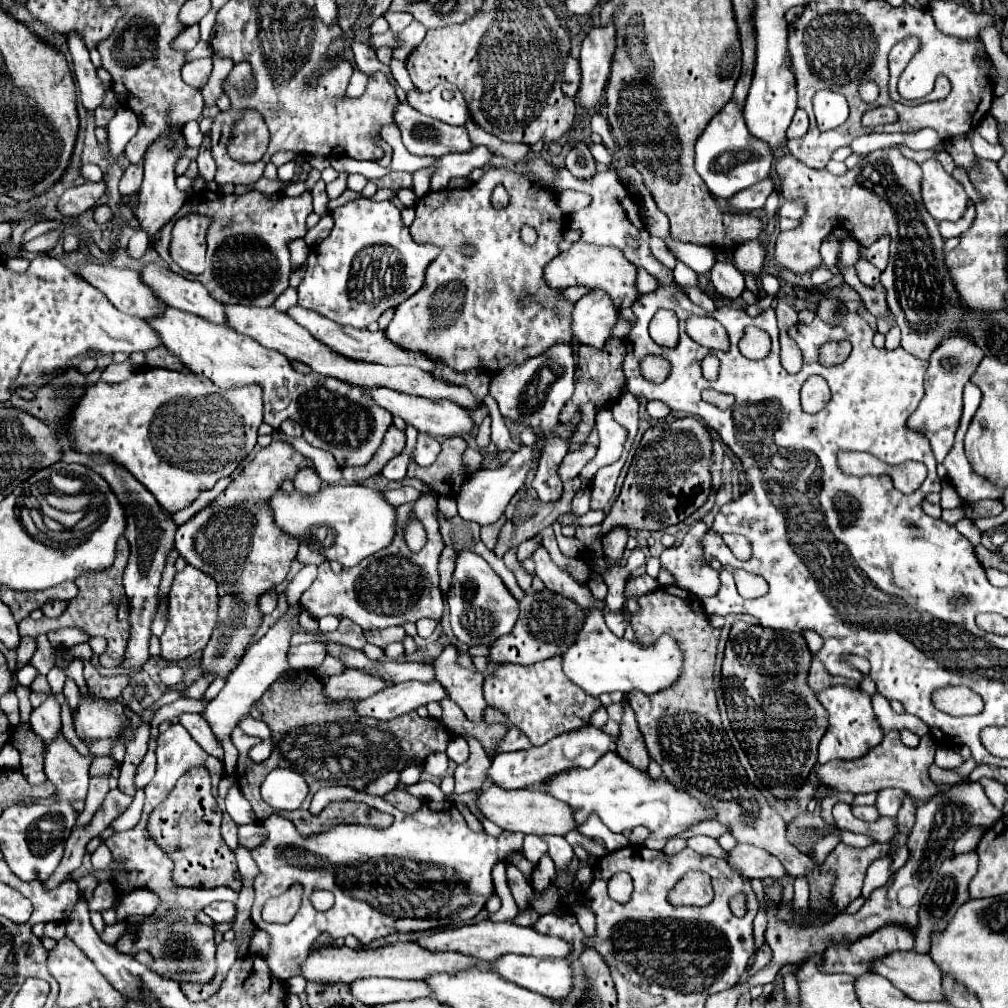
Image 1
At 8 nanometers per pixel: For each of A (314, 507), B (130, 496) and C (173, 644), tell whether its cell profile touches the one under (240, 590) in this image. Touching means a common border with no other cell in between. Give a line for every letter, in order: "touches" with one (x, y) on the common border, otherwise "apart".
A: touches (273, 519)
B: touches (174, 537)
C: touches (218, 595)

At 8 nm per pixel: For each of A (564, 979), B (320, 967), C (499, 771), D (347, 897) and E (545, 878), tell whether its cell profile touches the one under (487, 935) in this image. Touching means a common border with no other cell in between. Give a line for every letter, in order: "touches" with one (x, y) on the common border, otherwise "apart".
A: touches (527, 955)
B: touches (451, 951)
C: apart
D: touches (440, 927)
E: apart

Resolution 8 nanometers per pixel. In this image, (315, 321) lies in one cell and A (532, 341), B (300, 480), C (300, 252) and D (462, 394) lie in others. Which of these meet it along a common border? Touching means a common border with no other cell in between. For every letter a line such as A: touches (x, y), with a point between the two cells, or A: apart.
A: touches (408, 349)
B: apart
C: apart
D: touches (349, 357)

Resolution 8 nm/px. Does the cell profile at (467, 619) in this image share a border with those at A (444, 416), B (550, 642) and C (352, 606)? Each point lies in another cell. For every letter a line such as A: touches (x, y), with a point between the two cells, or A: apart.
A: apart
B: touches (517, 618)
C: touches (444, 601)

